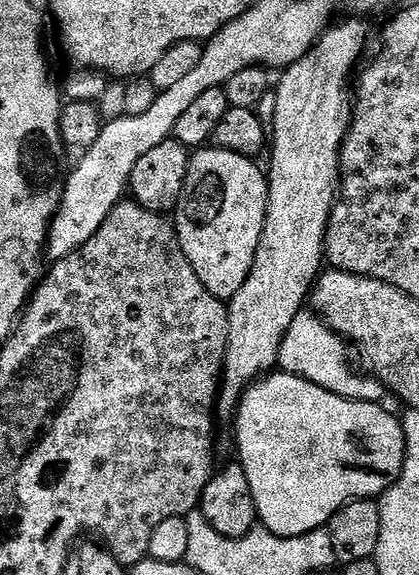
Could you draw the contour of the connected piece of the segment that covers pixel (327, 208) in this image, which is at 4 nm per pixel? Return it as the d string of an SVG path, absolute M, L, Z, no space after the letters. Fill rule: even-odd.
M350 19L347 23L335 22L333 25L323 31L322 36L310 52L300 61L296 61L291 67L285 68L281 72L282 80L277 80L276 94L274 99L274 127L272 123L272 146L269 148L270 171L268 167L268 182L270 184L270 196L266 202L266 224L264 233L260 237L260 245L256 249L256 257L252 269L248 273L248 281L236 293L234 298L229 300L228 310L230 312L230 324L228 325L228 345L226 346L226 365L222 368L222 386L218 393L218 406L216 408L219 416L233 416L238 410L238 404L245 391L253 386L255 382L262 379L263 376L271 374L278 367L278 354L280 345L288 333L288 325L296 321L296 317L307 306L314 290L314 284L317 283L320 272L324 267L324 248L326 245L326 226L330 224L330 212L334 210L336 196L340 191L340 172L342 169L342 142L346 139L346 134L350 128L350 116L352 114L352 79L350 83L350 74L354 71L354 66L362 59L362 54L366 51L366 42L370 39L370 31L358 19Z

